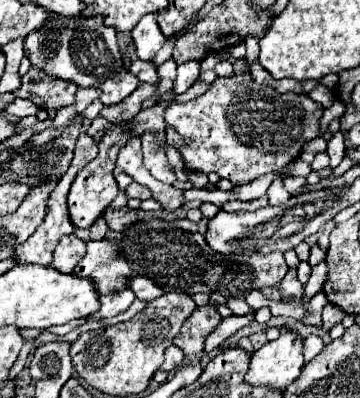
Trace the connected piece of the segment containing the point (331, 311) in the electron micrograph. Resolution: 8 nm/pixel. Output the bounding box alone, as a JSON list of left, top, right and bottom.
[322,304,344,332]

